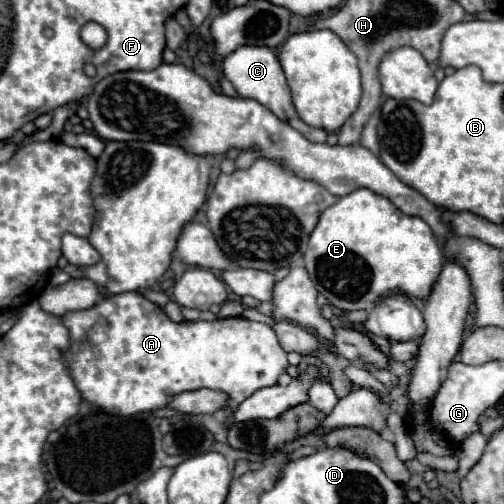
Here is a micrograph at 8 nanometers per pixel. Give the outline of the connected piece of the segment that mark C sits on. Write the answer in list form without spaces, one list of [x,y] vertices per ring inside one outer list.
[[[241,46],[239,50],[235,50],[235,54],[231,54],[231,58],[227,58],[227,62],[223,62],[223,74],[235,86],[239,96],[255,98],[257,102],[267,106],[279,120],[291,120],[297,116],[289,86],[273,50],[263,50],[263,46]]]

